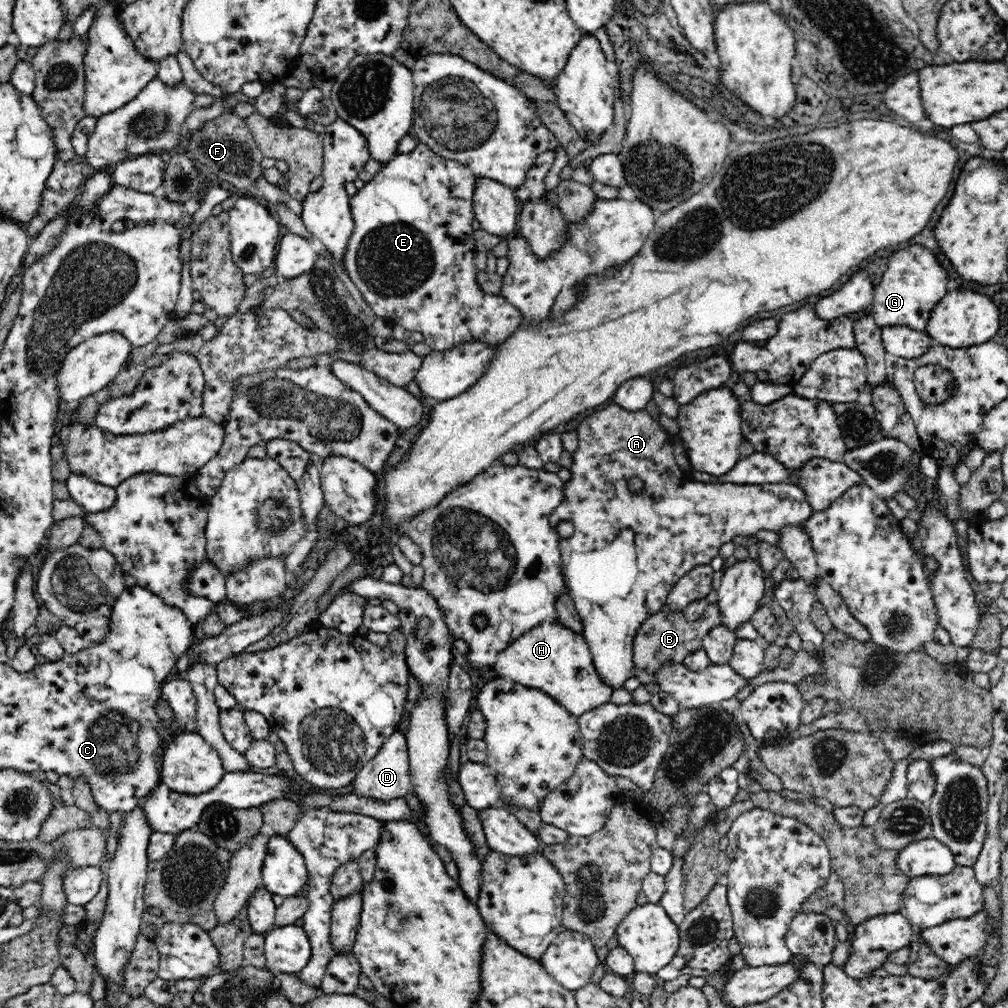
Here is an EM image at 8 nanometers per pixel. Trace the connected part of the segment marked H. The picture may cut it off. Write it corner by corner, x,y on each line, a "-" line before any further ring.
543,622
519,636
518,640
498,653
494,670
499,678
510,679
548,694
576,718
610,702
613,693
612,687
598,677
590,647
583,635
564,627
560,622

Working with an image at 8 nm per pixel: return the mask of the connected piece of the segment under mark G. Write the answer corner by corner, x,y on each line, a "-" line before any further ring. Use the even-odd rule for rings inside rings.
914,244
910,248
894,252
888,258
883,278
873,289
874,296
870,313
882,329
905,326
915,331
925,331
934,307
948,292
948,280
948,273
928,248

